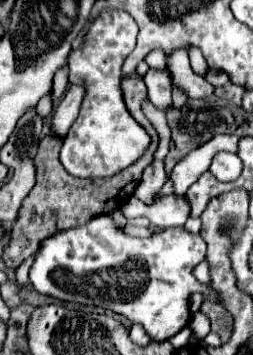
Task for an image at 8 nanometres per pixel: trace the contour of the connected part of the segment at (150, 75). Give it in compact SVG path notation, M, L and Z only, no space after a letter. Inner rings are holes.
M150 69L144 75L144 83L148 87L148 99L158 107L164 109L172 103L170 93L172 93L172 81L170 81L170 73L168 69Z

